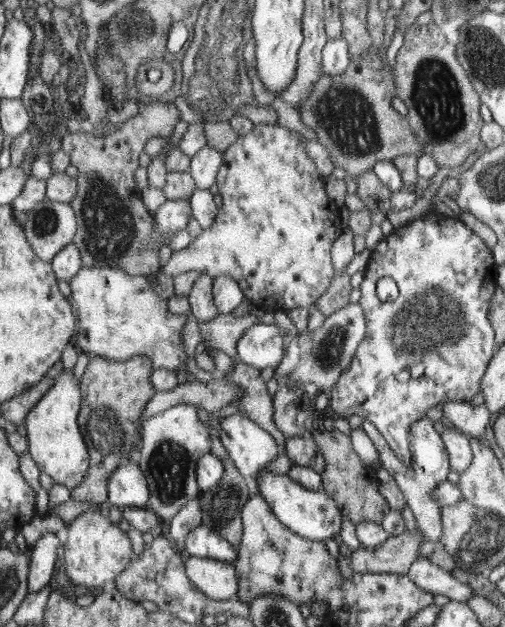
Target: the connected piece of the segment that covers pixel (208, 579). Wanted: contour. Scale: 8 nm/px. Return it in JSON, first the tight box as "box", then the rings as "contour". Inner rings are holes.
{"box":[185,555,240,600],"contour":[[[185,555],[189,579],[210,599],[227,600],[240,590],[240,577],[234,563]]]}

